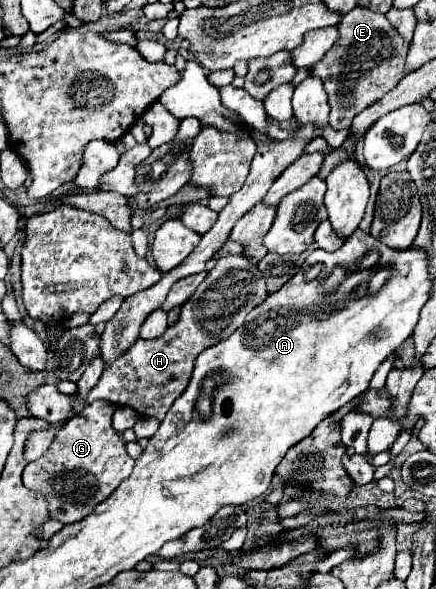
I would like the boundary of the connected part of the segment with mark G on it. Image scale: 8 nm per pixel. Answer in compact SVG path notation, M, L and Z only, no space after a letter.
M97 400L89 404L79 416L65 422L51 448L23 470L23 484L39 492L49 506L49 518L71 524L91 514L109 494L131 474L133 458L125 452L123 438L113 430L113 404Z

